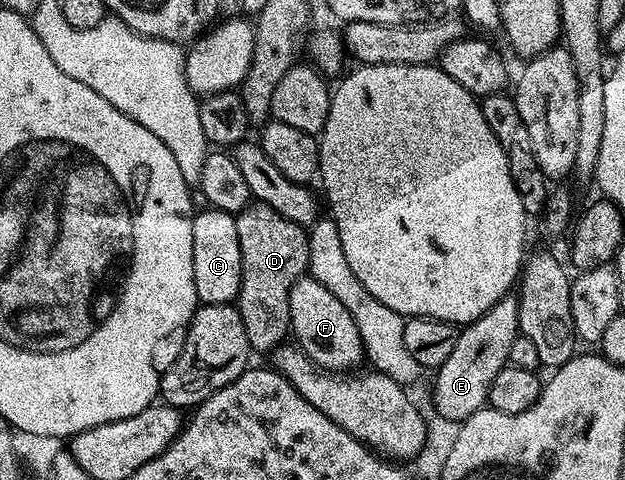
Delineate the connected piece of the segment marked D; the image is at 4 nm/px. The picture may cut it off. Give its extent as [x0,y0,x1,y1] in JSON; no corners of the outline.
[236,202,308,353]

